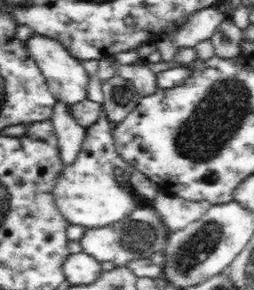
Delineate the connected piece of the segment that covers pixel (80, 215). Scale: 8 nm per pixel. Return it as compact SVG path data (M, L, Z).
M99 104L101 112L95 124L86 128L86 135L82 142L79 156L73 164L65 165L55 182L54 190L51 190L55 207L59 213L67 219L71 225L84 226L87 229L103 228L104 226L122 221L135 210L135 204L127 195L124 188L115 181L114 168L122 168L131 173L130 184L137 195L148 200L153 200L159 193L158 184L151 182L145 174L141 174L135 168L129 166L115 151L115 143L112 136L111 124L104 105Z

